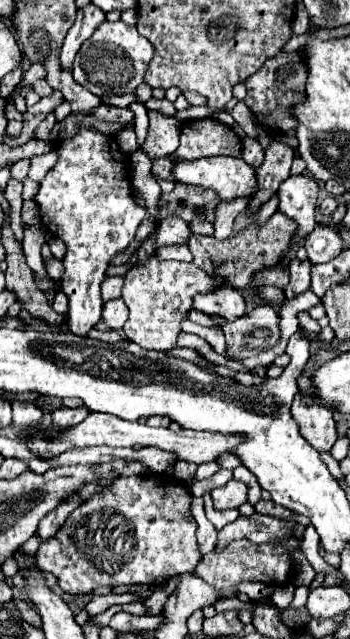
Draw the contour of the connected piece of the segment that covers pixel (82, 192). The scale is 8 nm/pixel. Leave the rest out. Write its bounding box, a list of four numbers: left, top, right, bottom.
[36,130,146,336]

